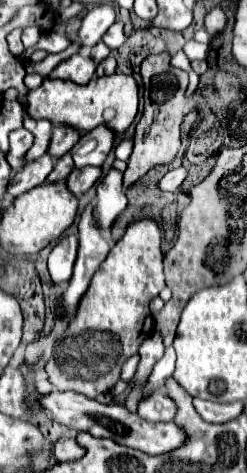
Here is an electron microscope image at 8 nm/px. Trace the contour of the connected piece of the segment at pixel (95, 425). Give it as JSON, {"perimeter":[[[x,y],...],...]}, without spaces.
{"perimeter":[[[52,391],[38,397],[40,407],[60,425],[66,425],[74,431],[88,431],[94,437],[108,437],[120,445],[140,449],[148,455],[162,455],[178,449],[186,441],[186,433],[174,421],[168,423],[150,423],[140,419],[136,413],[124,409],[124,405],[102,405],[96,399],[88,399],[74,391]]]}

